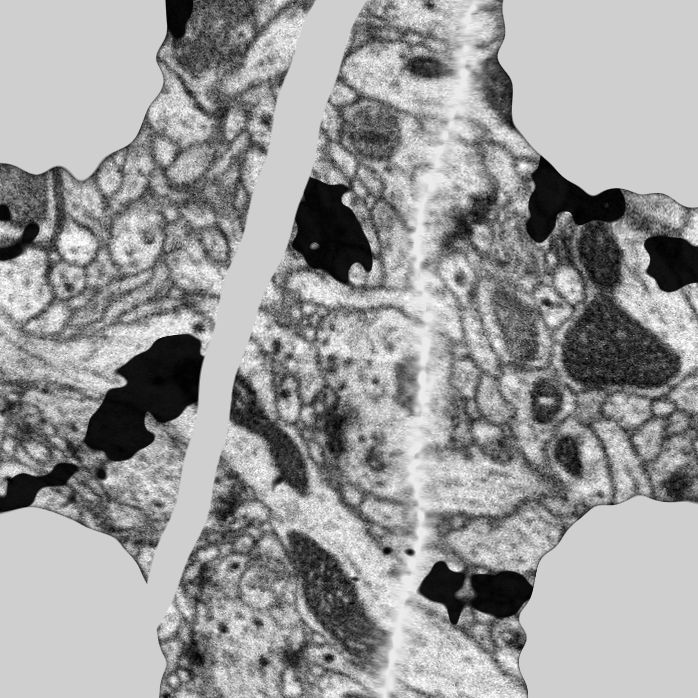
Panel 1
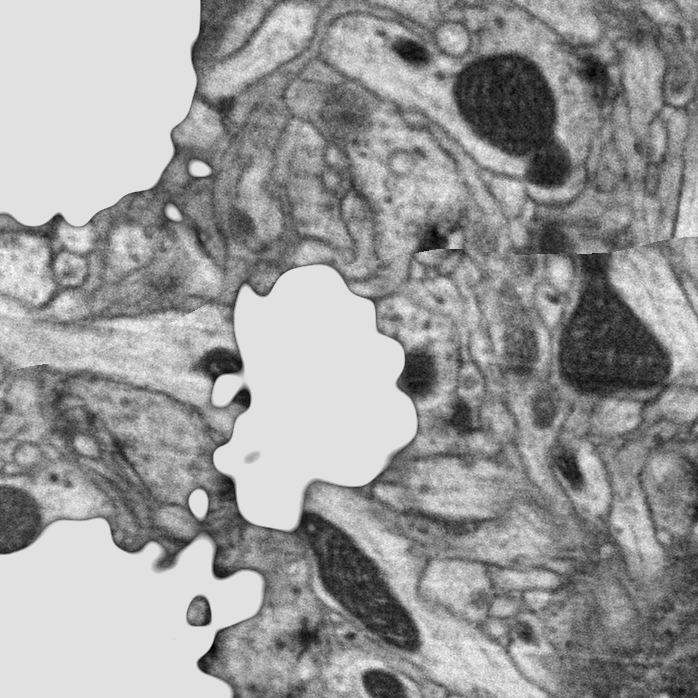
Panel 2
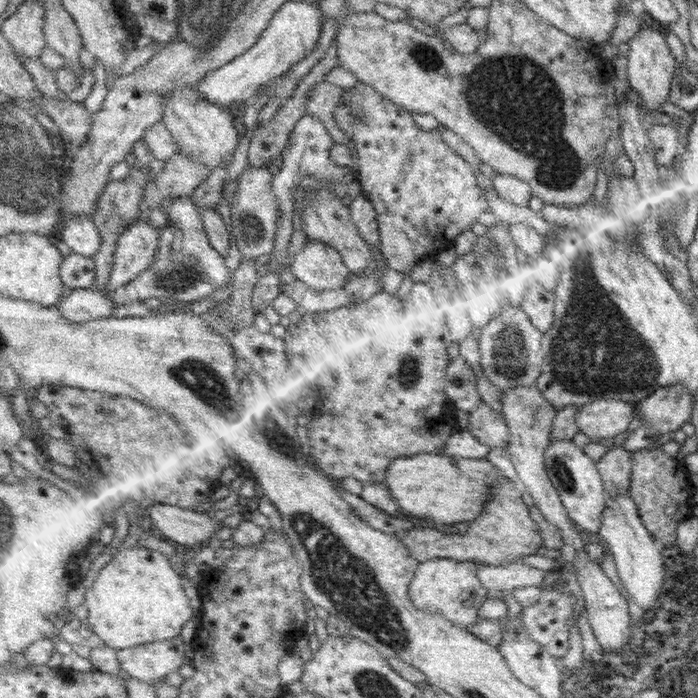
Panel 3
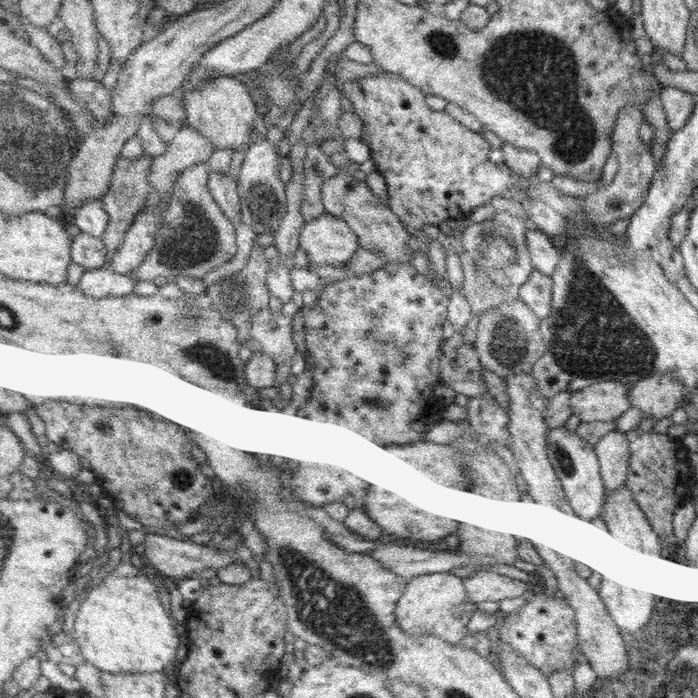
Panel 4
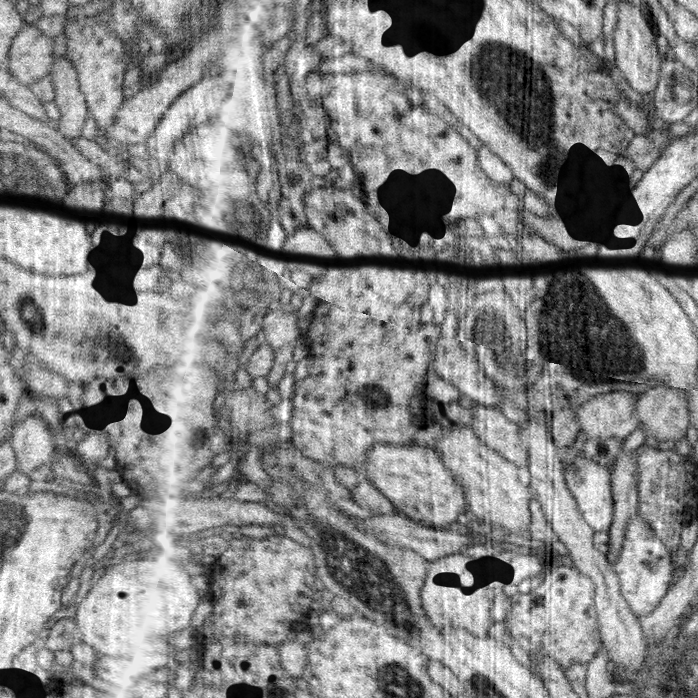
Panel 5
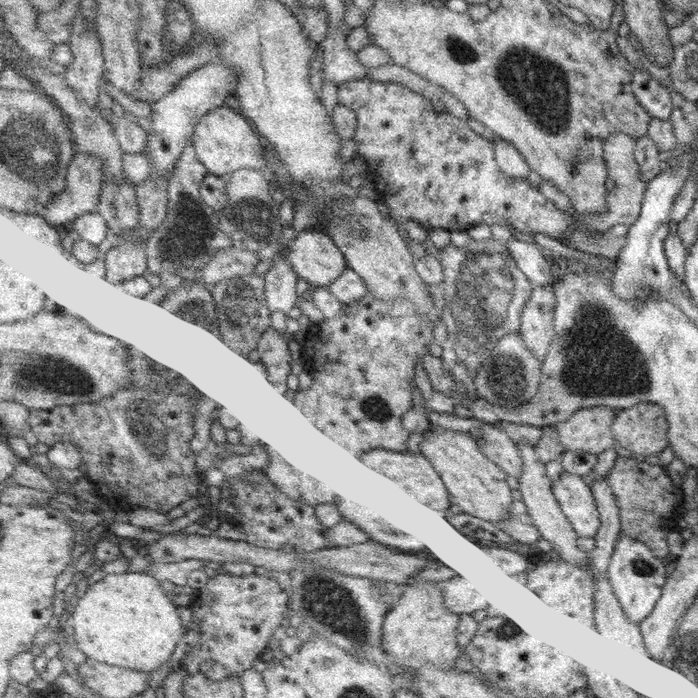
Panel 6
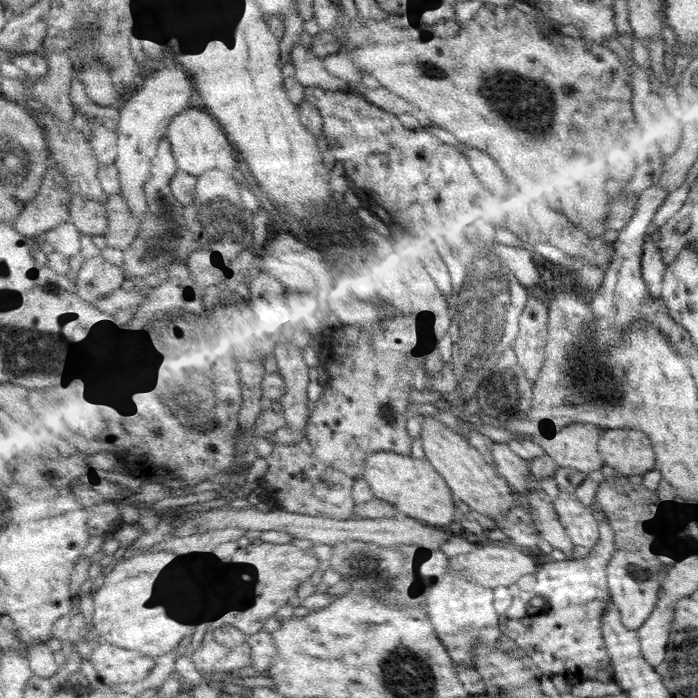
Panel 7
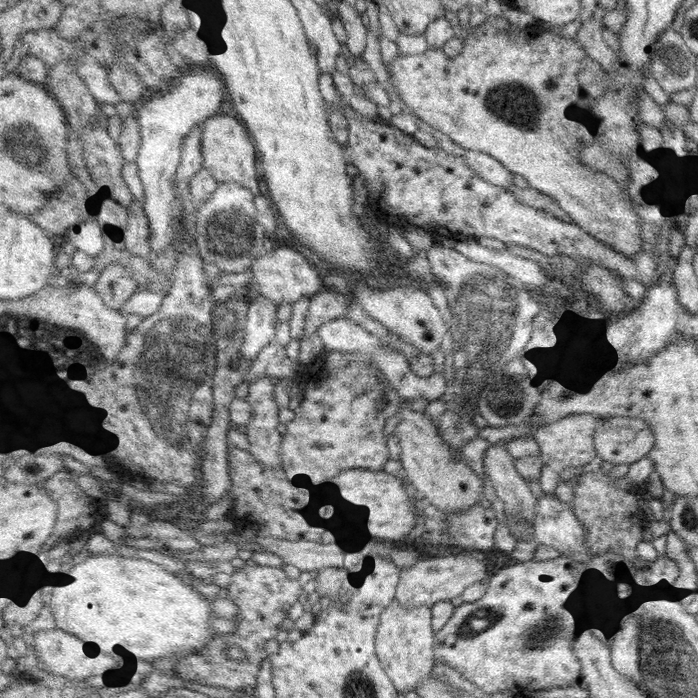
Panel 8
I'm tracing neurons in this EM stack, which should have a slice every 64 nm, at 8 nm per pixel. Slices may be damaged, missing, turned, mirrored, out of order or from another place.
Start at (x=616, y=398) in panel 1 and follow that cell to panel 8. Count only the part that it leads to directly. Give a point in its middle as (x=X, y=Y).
(x=570, y=440)

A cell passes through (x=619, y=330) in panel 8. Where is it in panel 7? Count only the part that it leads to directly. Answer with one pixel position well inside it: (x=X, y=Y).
(x=621, y=297)

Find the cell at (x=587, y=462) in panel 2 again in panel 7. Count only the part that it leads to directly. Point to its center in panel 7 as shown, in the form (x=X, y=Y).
(x=581, y=524)

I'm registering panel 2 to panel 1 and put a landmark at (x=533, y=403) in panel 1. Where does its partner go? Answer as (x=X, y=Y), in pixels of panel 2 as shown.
(x=532, y=409)

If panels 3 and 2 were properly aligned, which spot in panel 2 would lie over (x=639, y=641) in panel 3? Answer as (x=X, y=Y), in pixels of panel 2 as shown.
(x=648, y=642)

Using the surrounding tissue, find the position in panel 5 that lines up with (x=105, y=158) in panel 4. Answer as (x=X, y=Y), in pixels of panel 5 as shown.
(x=99, y=196)

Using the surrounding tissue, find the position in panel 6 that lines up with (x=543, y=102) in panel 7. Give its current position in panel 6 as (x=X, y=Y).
(x=554, y=86)

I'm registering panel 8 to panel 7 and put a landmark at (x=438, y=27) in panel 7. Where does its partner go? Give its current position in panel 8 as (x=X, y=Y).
(x=446, y=48)

